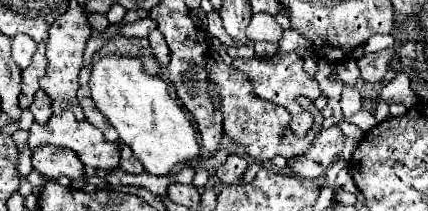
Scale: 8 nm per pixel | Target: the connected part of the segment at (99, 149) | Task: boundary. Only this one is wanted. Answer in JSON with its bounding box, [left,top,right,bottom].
[29,113,119,169]

